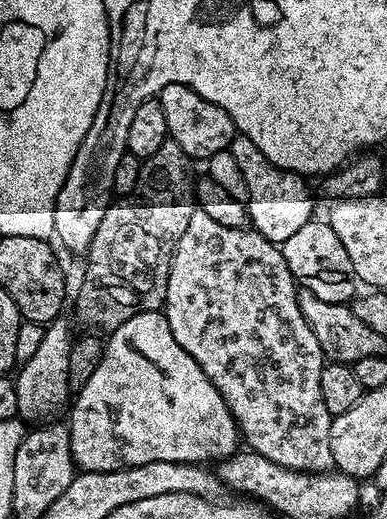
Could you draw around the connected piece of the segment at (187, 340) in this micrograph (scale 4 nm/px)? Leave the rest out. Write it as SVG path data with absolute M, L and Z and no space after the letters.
M194 208L191 223L187 223L187 231L183 231L183 239L179 239L173 252L163 312L171 327L171 335L175 335L175 343L179 343L179 347L183 347L183 351L187 351L187 355L191 355L191 359L195 359L202 371L209 376L235 419L240 440L244 444L246 441L249 444L246 446L252 452L263 455L263 459L271 459L271 463L279 463L279 467L287 467L291 471L327 473L334 468L331 455L331 423L334 414L327 411L323 403L323 390L319 387L319 379L325 370L327 358L319 347L319 339L315 339L315 331L311 331L307 319L303 319L303 311L297 298L298 288L297 281L288 269L287 260L274 242L268 241L252 227L243 229L223 227L223 223L215 223L215 219L210 219L202 209Z

